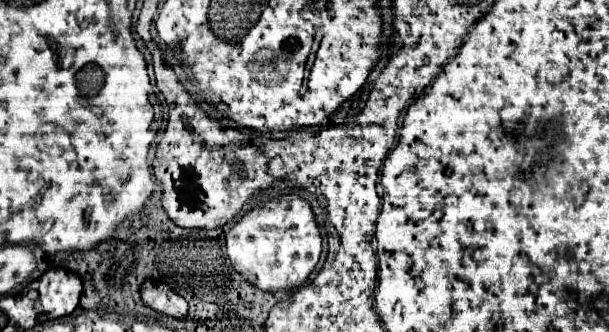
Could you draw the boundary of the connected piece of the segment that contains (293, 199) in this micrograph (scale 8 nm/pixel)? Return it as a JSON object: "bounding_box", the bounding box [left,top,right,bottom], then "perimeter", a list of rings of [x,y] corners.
{"bounding_box":[225,194,321,294],"perimeter":[[[285,194],[261,208],[253,208],[225,234],[225,240],[235,272],[249,284],[271,294],[301,288],[315,270],[321,254],[321,232],[311,206],[295,194]]]}

